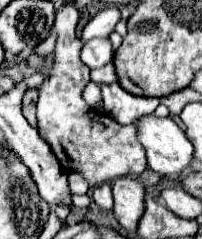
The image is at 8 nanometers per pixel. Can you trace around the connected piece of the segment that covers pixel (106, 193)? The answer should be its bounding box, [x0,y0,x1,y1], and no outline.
[92,184,114,210]

